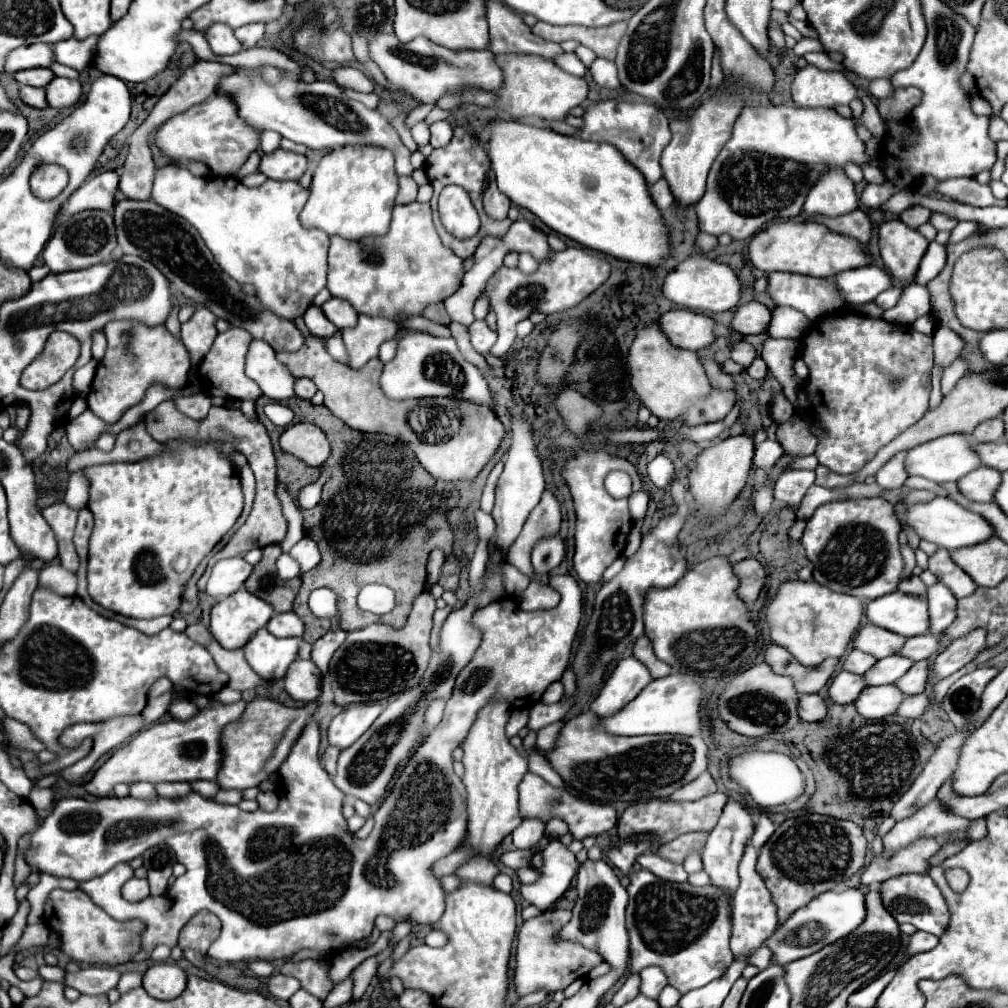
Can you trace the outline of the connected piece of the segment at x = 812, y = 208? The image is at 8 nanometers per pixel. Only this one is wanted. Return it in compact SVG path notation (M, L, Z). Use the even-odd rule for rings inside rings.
M832 168L822 180L810 190L804 204L806 216L828 216L836 218L858 208L858 198L852 180L840 168Z

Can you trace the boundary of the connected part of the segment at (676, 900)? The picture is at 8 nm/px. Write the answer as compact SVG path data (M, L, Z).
M648 870L630 872L626 926L630 934L632 972L646 966L660 966L680 994L706 986L720 978L732 964L732 894L714 884L676 884L654 876Z

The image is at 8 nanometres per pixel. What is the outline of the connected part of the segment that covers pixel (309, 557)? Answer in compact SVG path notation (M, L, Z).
M304 536L298 544L294 544L288 554L300 564L300 574L306 574L310 568L314 568L321 560L318 546L308 536Z

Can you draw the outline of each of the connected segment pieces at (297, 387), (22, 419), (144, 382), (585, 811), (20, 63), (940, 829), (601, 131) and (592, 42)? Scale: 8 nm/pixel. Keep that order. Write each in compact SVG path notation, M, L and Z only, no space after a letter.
M298 378L298 380L294 382L294 394L296 394L298 398L310 400L310 398L314 396L314 392L316 392L316 386L314 386L314 382L308 380L308 378Z
M16 406L16 428L19 431L24 431L30 420L30 410L28 406Z
M114 320L104 326L108 340L106 354L98 362L90 392L86 396L88 408L108 424L120 420L120 416L140 404L150 386L162 384L170 390L180 390L188 384L190 354L180 338L172 336L164 324L146 326L138 320Z
M526 774L520 782L520 808L524 818L540 818L548 822L552 816L564 818L570 826L570 832L576 840L582 840L586 836L598 836L602 832L608 832L616 826L616 810L610 804L590 804L586 800L578 800L578 796L570 796L568 790L556 790L546 780L542 780L536 774Z
M30 44L30 46L20 46L16 50L12 50L6 56L4 62L4 70L8 74L14 74L18 70L26 70L26 68L40 68L40 66L50 66L52 60L52 52L48 44Z
M934 798L926 806L920 806L912 816L896 822L896 826L884 836L884 848L886 854L892 854L894 850L908 846L922 836L938 836L944 832L964 830L968 826L970 820L950 812L942 800Z
M604 100L592 104L586 108L584 128L580 132L580 138L616 146L618 152L644 176L648 186L662 178L660 156L666 144L670 142L670 130L668 130L666 114L654 104L634 104L634 102L616 102L616 100Z
M536 22L532 32L536 36L542 36L550 42L564 42L564 40L576 40L582 46L594 50L596 56L614 60L616 48L620 38L624 36L626 22L614 22L606 28L586 28L586 26L554 26L546 22Z

